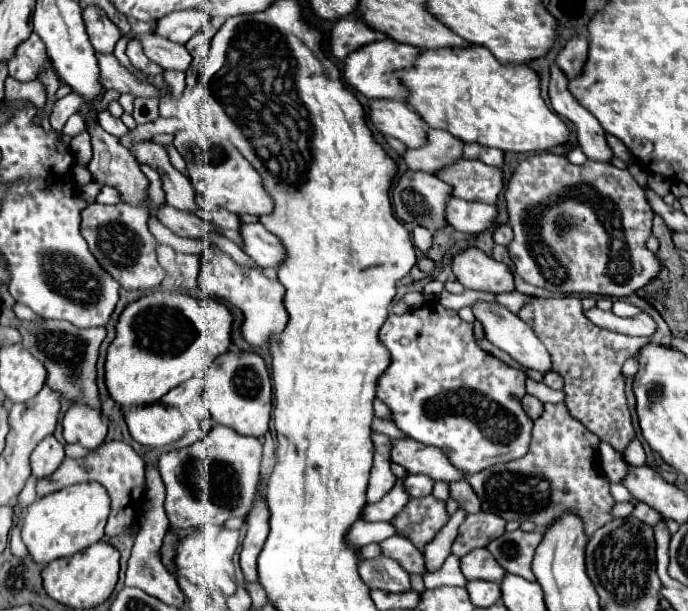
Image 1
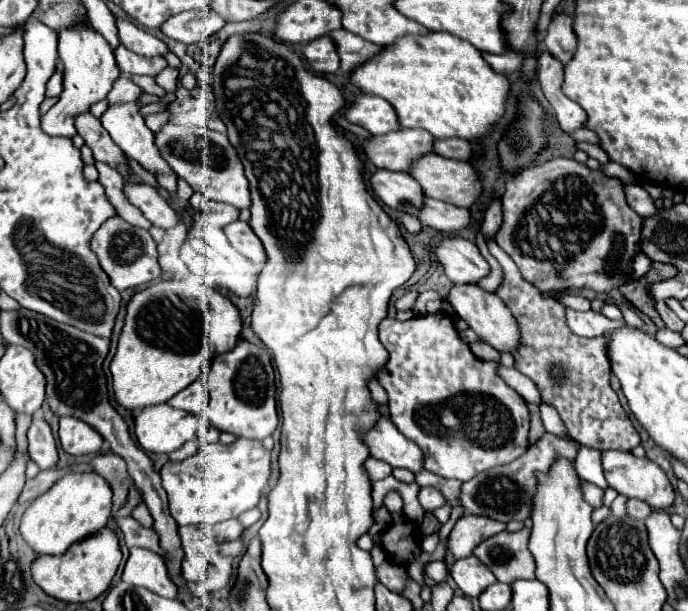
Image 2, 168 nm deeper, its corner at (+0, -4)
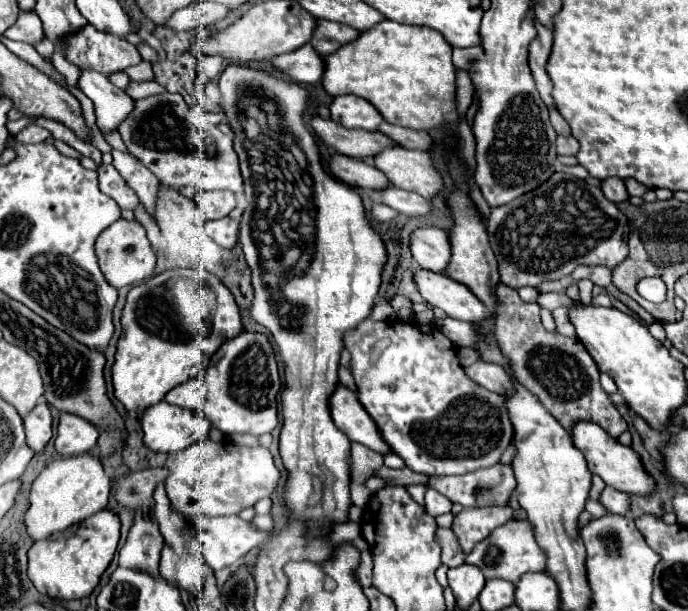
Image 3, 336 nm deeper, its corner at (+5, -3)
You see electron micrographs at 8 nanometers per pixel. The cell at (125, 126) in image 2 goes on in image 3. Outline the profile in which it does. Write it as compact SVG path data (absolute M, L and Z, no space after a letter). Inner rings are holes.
M81 70L77 88L95 104L97 126L101 132L117 130L117 126L133 110L133 100L117 86L109 82L107 76L91 70Z

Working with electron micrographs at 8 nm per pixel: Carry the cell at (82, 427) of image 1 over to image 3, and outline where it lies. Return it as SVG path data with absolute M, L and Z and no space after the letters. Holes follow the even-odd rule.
M61 414L59 418L59 426L57 426L57 438L55 438L55 450L61 456L77 456L77 454L85 454L91 448L95 448L99 438L97 428L75 416L75 414Z

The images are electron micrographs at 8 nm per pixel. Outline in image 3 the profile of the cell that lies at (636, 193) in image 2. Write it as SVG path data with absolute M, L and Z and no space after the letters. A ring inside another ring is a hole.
M607 178L607 180L603 180L601 182L601 190L613 202L625 202L625 200L629 200L629 194L625 190L625 184L619 178Z

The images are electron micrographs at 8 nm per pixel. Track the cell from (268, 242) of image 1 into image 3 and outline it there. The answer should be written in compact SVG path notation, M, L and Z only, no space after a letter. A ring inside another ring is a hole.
M231 218L223 220L209 220L205 224L207 234L223 248L233 248L237 244L237 234L239 234L239 222Z

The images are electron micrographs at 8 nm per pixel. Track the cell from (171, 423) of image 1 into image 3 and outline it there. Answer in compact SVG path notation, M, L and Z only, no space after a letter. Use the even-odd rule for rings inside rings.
M161 400L159 404L153 404L151 408L145 410L145 414L141 418L141 426L143 426L143 432L145 432L145 436L143 436L145 444L153 452L165 452L165 454L185 450L199 440L207 440L209 438L209 428L211 428L211 424L207 422L205 416L199 416L197 412L187 410L187 408L171 406L165 400Z

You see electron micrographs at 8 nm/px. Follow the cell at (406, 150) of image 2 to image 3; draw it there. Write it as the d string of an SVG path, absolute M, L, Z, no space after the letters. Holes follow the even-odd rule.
M313 116L309 122L311 130L339 154L353 158L371 158L393 142L381 132L367 132L357 128L345 128L333 120L325 120L321 116Z

